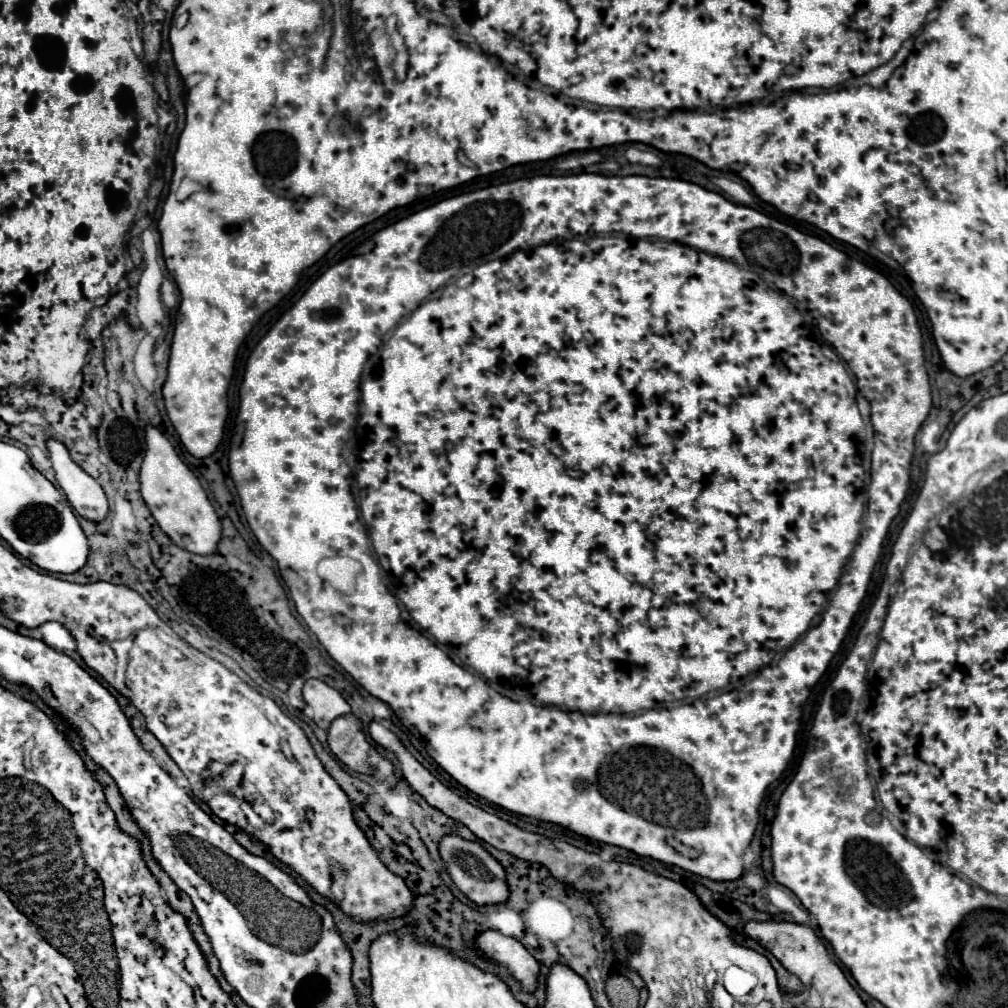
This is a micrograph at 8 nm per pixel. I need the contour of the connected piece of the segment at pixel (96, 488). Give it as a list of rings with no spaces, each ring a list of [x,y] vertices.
[[[48,438],[46,446],[56,482],[64,490],[72,508],[86,520],[102,522],[108,514],[108,500],[102,486],[70,458],[70,452],[62,442]]]

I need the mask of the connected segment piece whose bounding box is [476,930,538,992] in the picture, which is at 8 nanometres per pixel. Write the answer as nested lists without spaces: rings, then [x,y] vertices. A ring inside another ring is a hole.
[[[486,930],[476,938],[476,948],[480,948],[486,958],[508,966],[510,974],[522,982],[526,992],[536,990],[538,962],[516,938],[504,936],[496,930]]]

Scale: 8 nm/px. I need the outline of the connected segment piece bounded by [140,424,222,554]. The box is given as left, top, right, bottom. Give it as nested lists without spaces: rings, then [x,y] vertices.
[[[152,424],[144,428],[146,432],[146,456],[140,468],[140,484],[142,498],[150,508],[152,516],[160,524],[160,528],[184,550],[194,554],[212,554],[220,542],[222,526],[214,506],[210,504],[200,480],[194,472],[180,460],[174,446],[168,438]]]

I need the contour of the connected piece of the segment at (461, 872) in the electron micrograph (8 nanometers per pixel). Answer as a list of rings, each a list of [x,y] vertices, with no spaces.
[[[448,836],[440,842],[440,856],[448,866],[448,874],[452,876],[454,884],[476,904],[498,904],[508,900],[508,884],[504,868],[478,844],[478,842],[464,842],[462,838]]]

